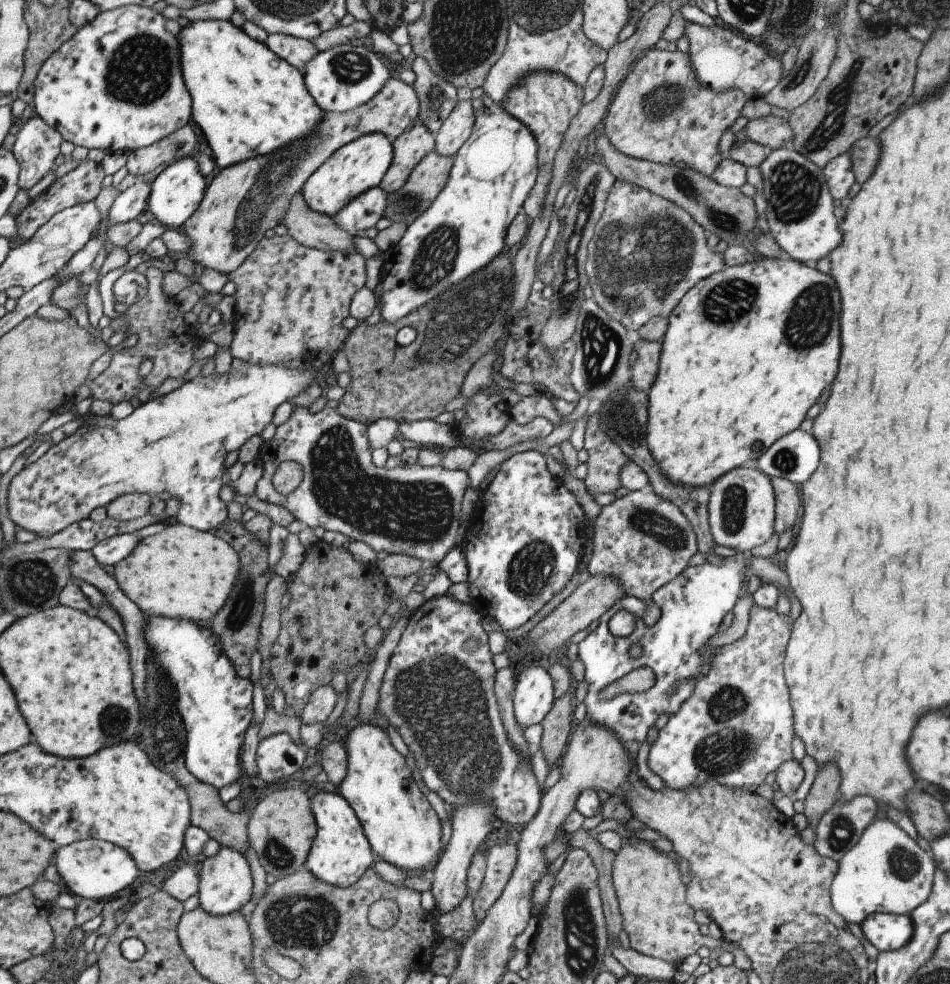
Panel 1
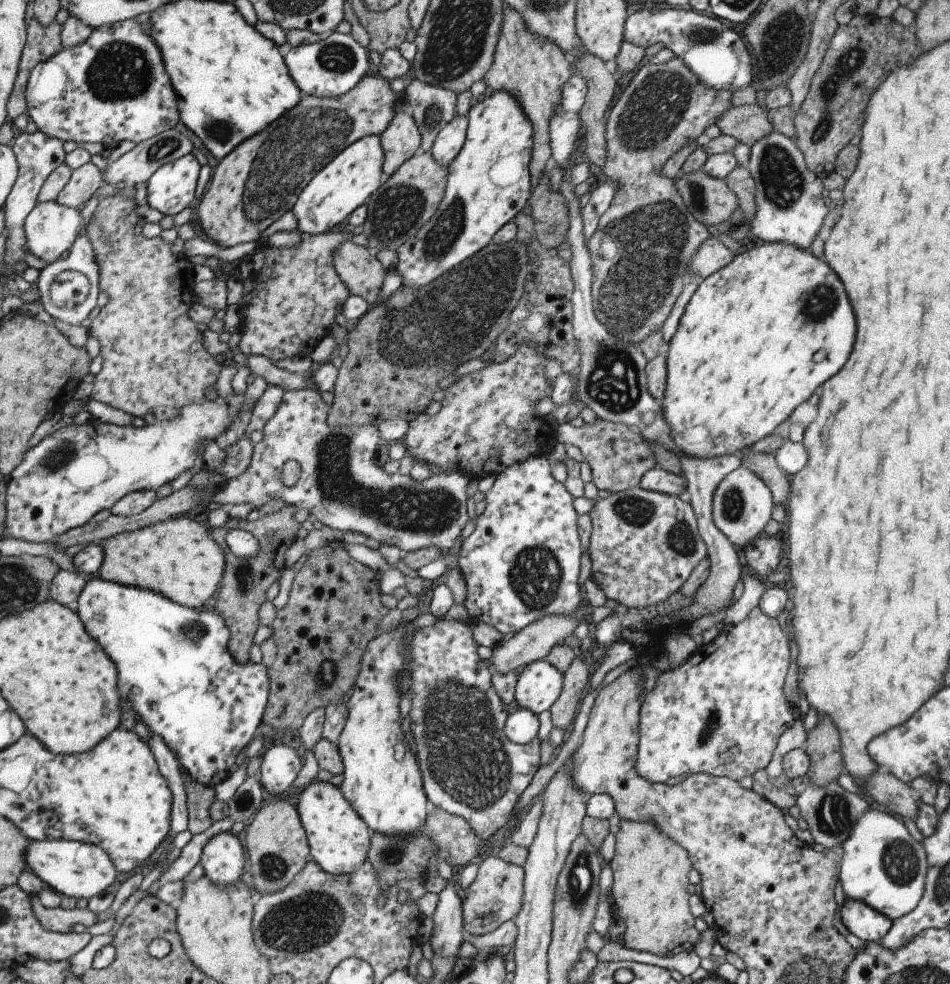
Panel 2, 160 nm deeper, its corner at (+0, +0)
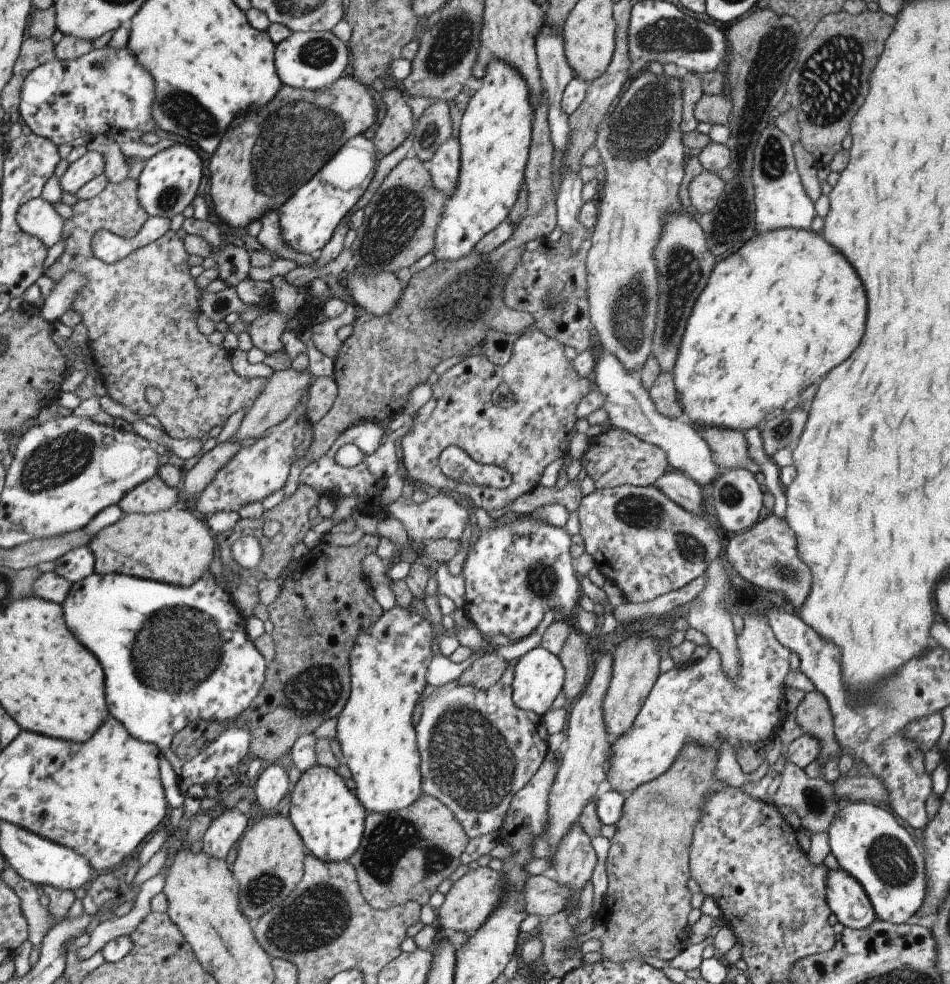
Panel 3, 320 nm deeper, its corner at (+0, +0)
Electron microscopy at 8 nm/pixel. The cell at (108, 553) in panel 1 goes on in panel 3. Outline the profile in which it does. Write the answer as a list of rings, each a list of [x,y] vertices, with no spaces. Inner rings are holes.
[[[86,546],[68,550],[57,557],[54,563],[53,572],[70,583],[81,581],[94,572],[94,555]]]

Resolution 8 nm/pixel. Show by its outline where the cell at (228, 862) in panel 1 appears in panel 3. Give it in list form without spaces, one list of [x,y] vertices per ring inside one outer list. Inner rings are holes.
[[[236,808],[226,809],[211,820],[200,838],[202,851],[212,857],[225,858],[229,848],[239,840],[239,836],[249,827],[253,818],[247,818]]]

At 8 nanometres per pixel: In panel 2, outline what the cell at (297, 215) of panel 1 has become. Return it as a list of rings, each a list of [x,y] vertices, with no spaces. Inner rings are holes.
[[[350,240],[343,241],[332,255],[332,261],[349,295],[361,297],[369,306],[378,302],[381,282],[387,270],[367,249],[352,244]]]

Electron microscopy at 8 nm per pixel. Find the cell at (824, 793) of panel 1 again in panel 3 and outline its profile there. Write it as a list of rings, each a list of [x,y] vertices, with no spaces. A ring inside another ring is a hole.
[[[819,691],[804,693],[795,706],[795,722],[803,733],[813,735],[819,741],[820,753],[817,760],[821,766],[831,756],[841,757],[839,746],[834,739],[830,708]]]

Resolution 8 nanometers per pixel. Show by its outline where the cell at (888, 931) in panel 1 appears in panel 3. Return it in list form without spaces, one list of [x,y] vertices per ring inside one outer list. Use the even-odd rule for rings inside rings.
[[[841,867],[827,869],[824,893],[829,910],[844,927],[862,929],[877,918],[861,885]]]

